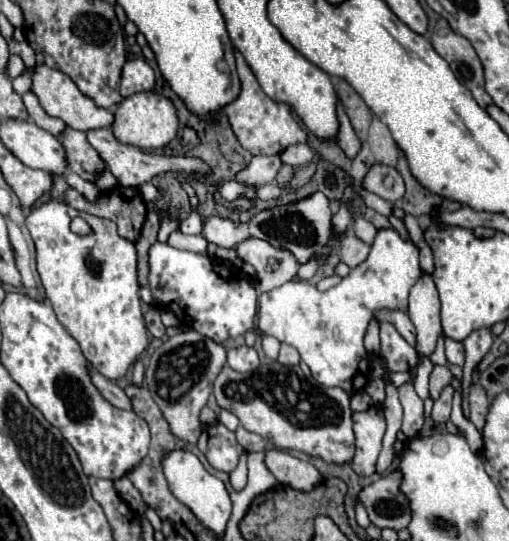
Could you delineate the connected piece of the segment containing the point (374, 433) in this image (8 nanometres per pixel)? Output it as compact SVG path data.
M372 406L366 412L354 414L356 432L356 456L352 468L360 476L372 476L376 472L376 460L382 450L382 438L386 432L386 418L380 406Z

